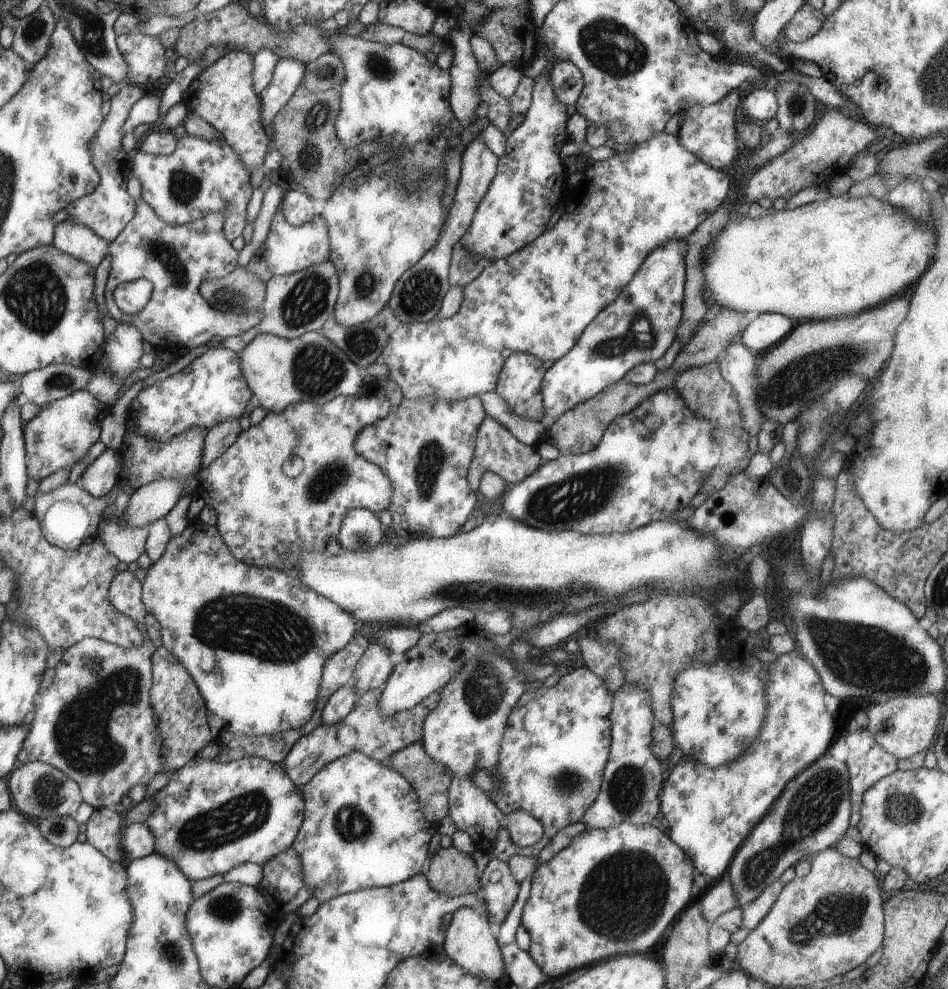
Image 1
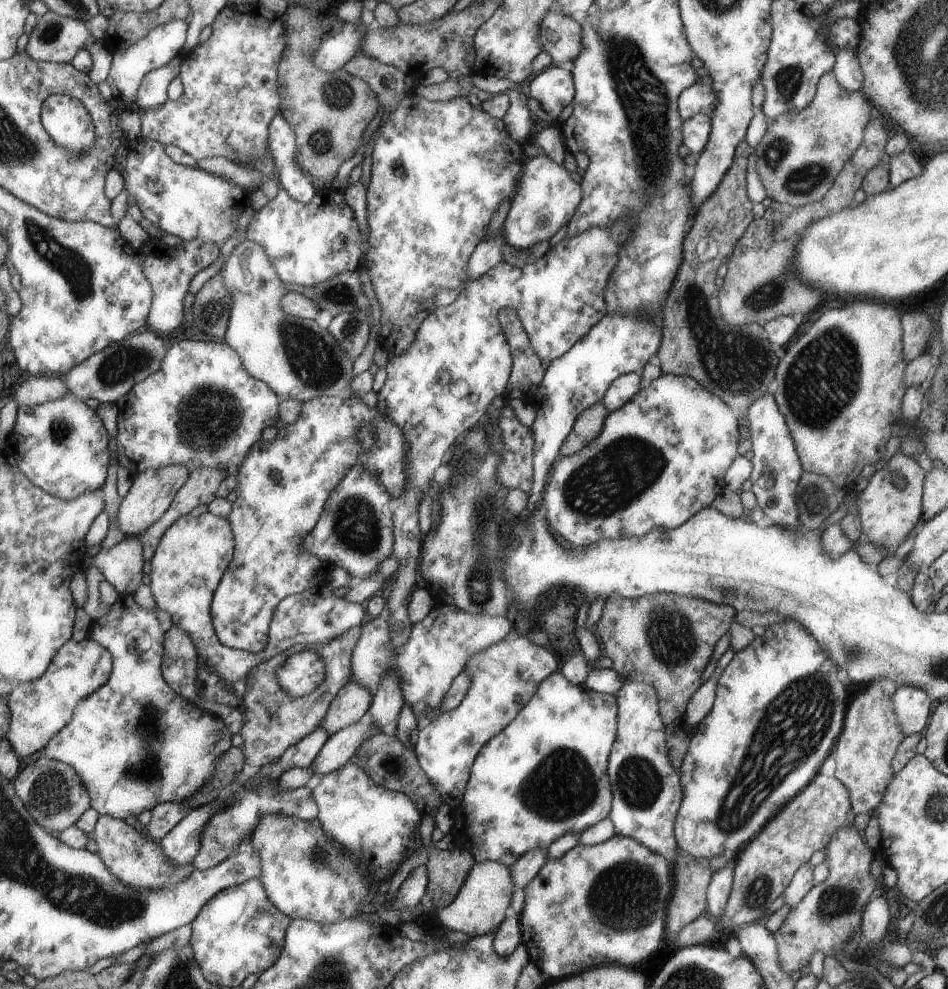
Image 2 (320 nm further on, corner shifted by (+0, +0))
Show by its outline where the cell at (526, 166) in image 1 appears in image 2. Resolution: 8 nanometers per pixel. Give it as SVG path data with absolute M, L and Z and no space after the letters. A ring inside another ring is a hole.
M544 154L526 160L504 222L507 244L517 250L528 250L538 242L550 241L575 216L576 208L583 201L582 194L580 184L570 176L564 165L556 164Z

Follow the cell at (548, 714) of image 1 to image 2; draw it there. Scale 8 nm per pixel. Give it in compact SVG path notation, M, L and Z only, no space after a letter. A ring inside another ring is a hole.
M559 671L554 672L548 679L539 685L539 691L533 699L528 702L527 707L516 716L516 719L508 724L504 731L501 731L495 738L488 740L487 744L482 746L479 755L475 757L470 777L463 796L463 805L452 809L451 816L454 820L454 826L449 834L452 835L456 845L464 846L472 852L472 857L476 862L483 861L502 861L502 864L515 864L526 852L542 848L547 850L556 840L568 834L581 834L587 831L594 824L600 823L608 818L610 808L612 808L611 783L607 774L607 767L612 752L614 740L617 734L617 701L615 696L605 693L598 693L585 685L574 685L568 682Z

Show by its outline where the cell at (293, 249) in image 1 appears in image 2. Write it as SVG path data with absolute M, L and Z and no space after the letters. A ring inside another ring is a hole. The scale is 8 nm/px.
M284 188L250 220L246 237L262 246L282 282L311 288L340 272L356 271L365 243L354 210L346 204L344 191L318 190L308 204L290 196Z

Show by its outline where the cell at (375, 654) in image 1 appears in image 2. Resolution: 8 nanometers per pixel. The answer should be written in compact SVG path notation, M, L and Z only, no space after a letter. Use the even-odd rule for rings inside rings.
M354 678L343 690L332 700L327 716L324 716L322 728L328 735L335 734L338 730L359 722L366 714L373 702L373 695L364 686L356 684Z

